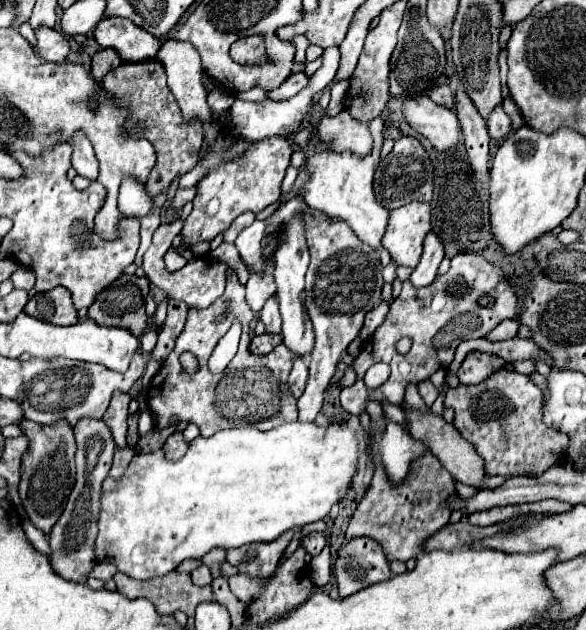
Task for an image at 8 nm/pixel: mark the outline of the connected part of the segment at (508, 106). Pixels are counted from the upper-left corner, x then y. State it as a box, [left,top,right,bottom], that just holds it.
[503,98,523,128]

